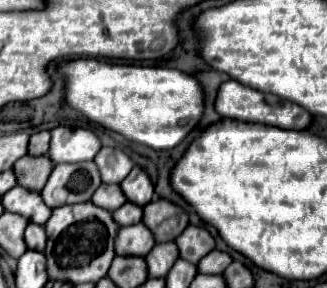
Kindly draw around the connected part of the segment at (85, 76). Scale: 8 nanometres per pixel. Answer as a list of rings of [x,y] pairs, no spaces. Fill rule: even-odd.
[[[95,58],[65,62],[61,74],[67,80],[65,102],[127,140],[141,142],[155,150],[175,148],[201,120],[205,92],[199,80],[175,68],[111,64]]]

